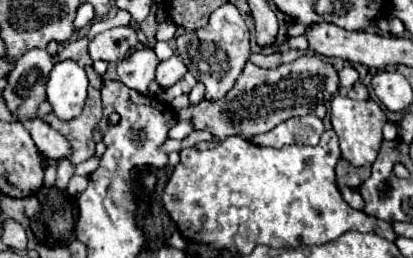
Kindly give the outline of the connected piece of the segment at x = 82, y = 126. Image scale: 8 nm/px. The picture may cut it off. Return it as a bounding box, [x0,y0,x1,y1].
[43,66,103,164]

